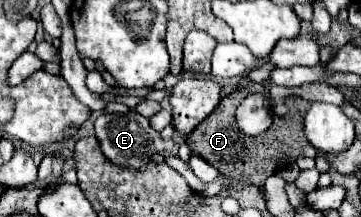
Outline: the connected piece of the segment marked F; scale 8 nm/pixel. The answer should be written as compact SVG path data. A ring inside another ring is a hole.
M247 83L243 89L237 89L235 93L223 97L219 101L219 107L215 107L215 111L191 131L191 135L187 137L187 145L191 147L193 153L199 153L207 163L211 163L219 173L227 177L237 177L237 179L249 179L249 183L263 187L265 179L277 173L277 169L281 169L285 163L295 161L299 155L317 157L317 149L311 147L311 143L307 143L307 137L303 133L303 115L307 107L311 107L311 103L295 95L285 99L287 115L275 117L273 125L265 133L255 135L255 137L241 133L235 121L235 109L239 107L239 101L243 97L247 97L249 93L257 93L257 91L265 93L265 85Z

